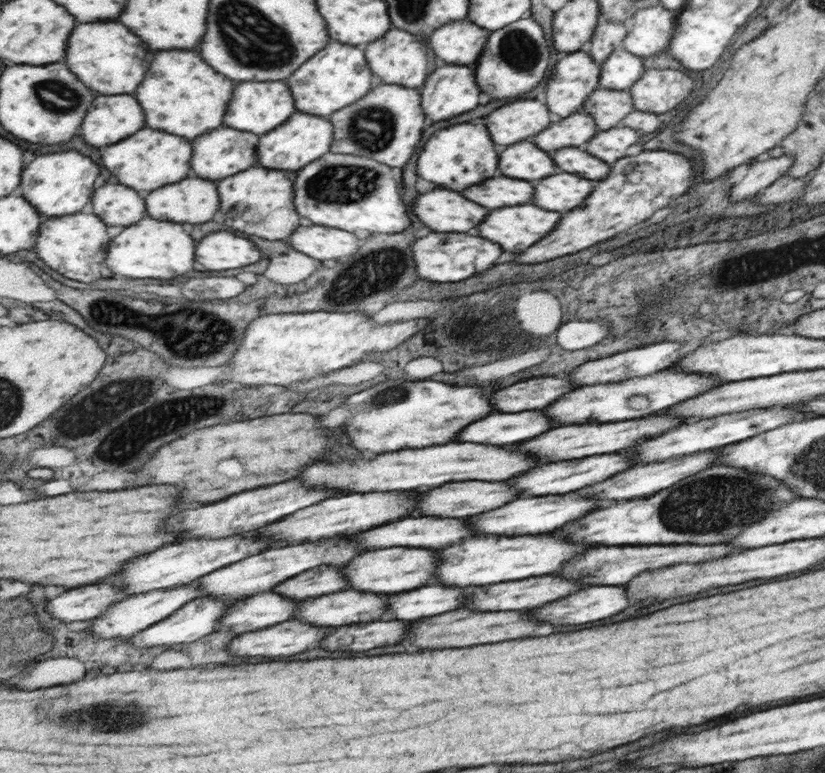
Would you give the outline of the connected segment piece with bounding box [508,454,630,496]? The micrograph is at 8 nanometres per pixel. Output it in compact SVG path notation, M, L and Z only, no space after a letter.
M600 454L600 456L588 456L588 458L578 458L578 460L566 460L566 462L554 462L546 464L542 468L536 468L534 472L526 472L526 476L514 476L514 480L508 480L518 488L518 492L528 492L534 496L546 496L546 494L566 494L580 490L582 486L592 486L596 482L602 482L622 470L626 470L630 462L620 456L620 454Z

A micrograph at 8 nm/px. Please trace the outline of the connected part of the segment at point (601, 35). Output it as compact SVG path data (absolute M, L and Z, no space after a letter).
M606 22L599 24L592 42L584 48L599 64L603 62L618 48L622 48L622 42L629 35L628 24L620 22Z

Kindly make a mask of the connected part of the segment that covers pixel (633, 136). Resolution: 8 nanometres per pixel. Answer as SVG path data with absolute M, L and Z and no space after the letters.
M610 128L604 132L598 132L594 136L594 144L586 148L586 152L594 152L600 160L606 160L608 164L614 164L616 160L624 158L628 148L634 146L640 140L640 132L631 128Z

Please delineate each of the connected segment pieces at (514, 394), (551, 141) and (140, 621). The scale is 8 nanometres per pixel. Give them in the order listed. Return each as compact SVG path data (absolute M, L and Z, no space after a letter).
M546 376L546 378L524 380L510 388L494 392L494 408L498 408L498 412L540 410L570 390L574 390L574 386L570 386L566 378Z
M574 114L560 122L550 124L550 128L546 128L546 132L540 132L538 140L532 142L538 144L538 148L560 150L568 146L584 146L594 134L596 134L596 126L592 116Z
M199 580L176 588L162 588L157 591L143 593L142 595L132 595L128 599L118 603L112 610L106 611L105 615L102 615L101 618L94 620L94 624L90 629L91 632L95 633L97 638L102 638L102 640L133 637L140 631L146 630L170 618L170 616L176 614L183 606L186 606L198 597L204 597L203 588L201 588Z

